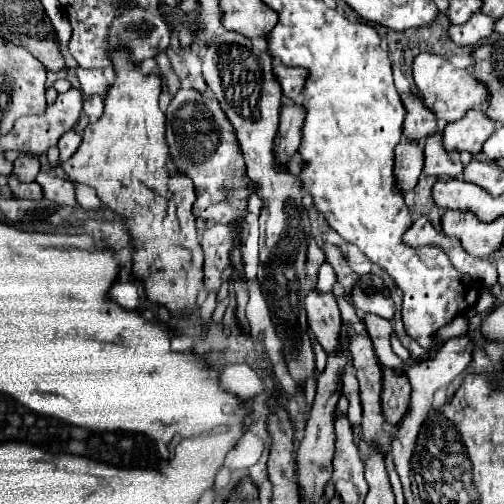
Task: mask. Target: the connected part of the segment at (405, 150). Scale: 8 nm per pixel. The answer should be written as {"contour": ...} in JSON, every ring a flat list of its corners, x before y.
{"contour":[[401,141,395,147,395,179,401,195,415,189,423,169,423,149,419,143]]}

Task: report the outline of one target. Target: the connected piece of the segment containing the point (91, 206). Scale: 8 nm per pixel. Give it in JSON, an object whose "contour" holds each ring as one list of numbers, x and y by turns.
{"contour":[[75,185,75,189,77,189,77,201,81,203,83,209,87,209,87,211,97,211,97,209,101,207,101,201,99,201,99,197,95,195,93,189,83,187,83,185]]}

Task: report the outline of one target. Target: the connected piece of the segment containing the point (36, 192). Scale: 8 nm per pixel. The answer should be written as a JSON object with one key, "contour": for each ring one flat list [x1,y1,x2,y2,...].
{"contour":[[13,175,9,177,9,189,17,199,33,199,33,201,43,199,43,189,37,183,21,183]]}

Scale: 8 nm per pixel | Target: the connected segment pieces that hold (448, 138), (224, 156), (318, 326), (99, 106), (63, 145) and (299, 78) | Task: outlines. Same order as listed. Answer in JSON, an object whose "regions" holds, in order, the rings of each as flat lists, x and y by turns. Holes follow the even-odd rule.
{"regions":[[[467,111,459,121,447,123,443,133,443,145,449,151,467,151,467,153,479,153,485,139,493,133,495,123,483,115,483,111]],[[179,89,167,107,167,131,165,139,169,155,177,173,193,181,197,201,193,215,209,223,239,223,247,215,247,195,253,191,253,183,245,179,245,163,239,145,233,137,233,127,221,111,213,95,201,95,195,89],[227,185,227,191,223,187]],[[311,291,305,297,305,307,309,327,319,345,325,349,325,353,337,351,337,339,341,339,343,321,335,303,335,295,333,293,319,295,317,291]],[[93,95,91,99,87,99,87,101,85,101,83,109,85,109,85,113,89,115,89,119,91,119,91,121,97,121,97,119,103,115,103,97]],[[73,129,67,131,67,133,59,139,59,151,61,151,61,159,59,159,59,161,67,161,67,159,77,151,79,143,81,143,81,135,75,133]],[[273,61,273,75,277,75,277,81,281,83,283,95,299,101,301,99,301,89,307,77,307,71,301,67,285,67,279,61]]]}

